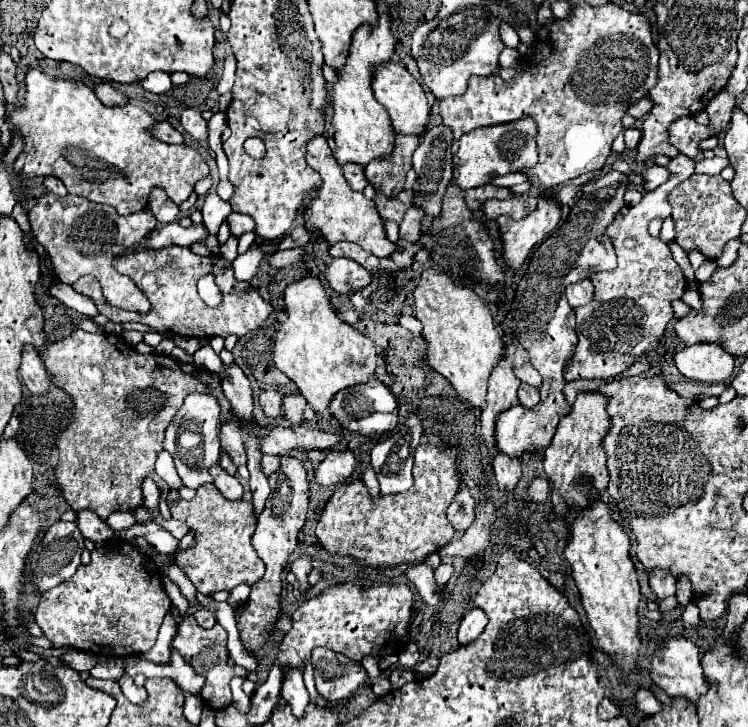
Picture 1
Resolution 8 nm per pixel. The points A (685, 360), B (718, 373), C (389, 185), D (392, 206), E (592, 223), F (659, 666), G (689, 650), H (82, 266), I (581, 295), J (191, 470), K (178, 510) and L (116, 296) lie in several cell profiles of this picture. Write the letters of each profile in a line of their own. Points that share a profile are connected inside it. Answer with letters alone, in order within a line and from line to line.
A B
C
D
E
F G
H L
I
J
K

